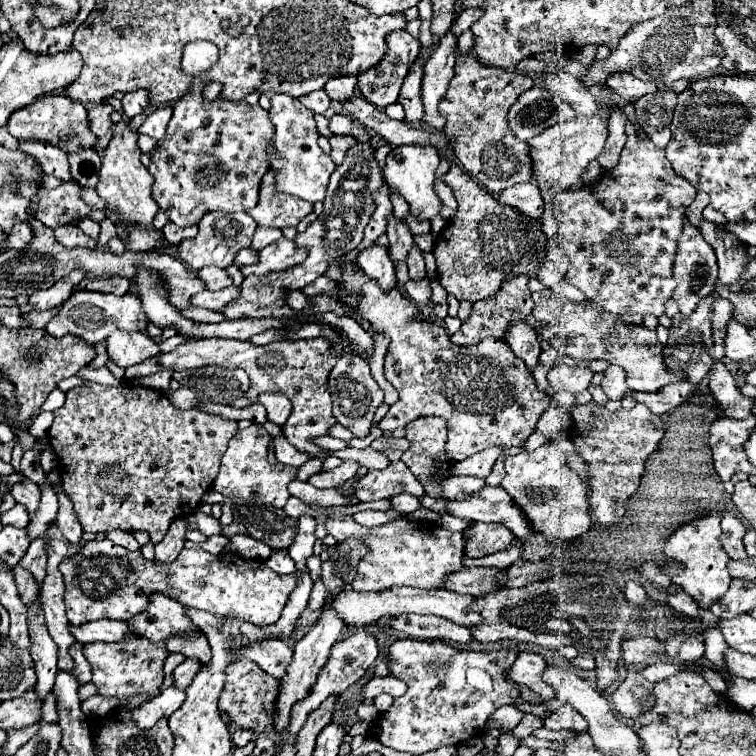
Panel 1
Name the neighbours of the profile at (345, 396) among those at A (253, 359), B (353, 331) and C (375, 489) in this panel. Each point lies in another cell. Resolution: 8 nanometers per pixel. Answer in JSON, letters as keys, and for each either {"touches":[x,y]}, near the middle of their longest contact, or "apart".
{"A":{"touches":[330,393]},"B":{"touches":[362,358]},"C":"apart"}

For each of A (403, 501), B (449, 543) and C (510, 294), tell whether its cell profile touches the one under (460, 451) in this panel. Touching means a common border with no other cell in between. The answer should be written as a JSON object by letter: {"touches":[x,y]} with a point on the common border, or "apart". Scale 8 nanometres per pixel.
{"A":"apart","B":"apart","C":{"touches":[474,343]}}

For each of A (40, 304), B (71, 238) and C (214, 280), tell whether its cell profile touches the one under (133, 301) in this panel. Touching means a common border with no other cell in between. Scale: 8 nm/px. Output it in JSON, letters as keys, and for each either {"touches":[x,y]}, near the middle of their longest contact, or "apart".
{"A":{"touches":[68,299]},"B":"apart","C":"apart"}

